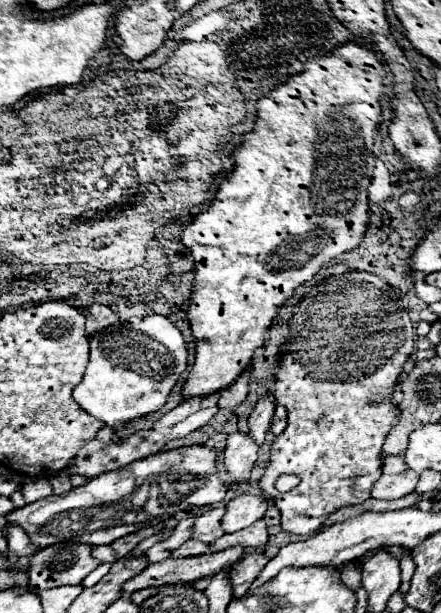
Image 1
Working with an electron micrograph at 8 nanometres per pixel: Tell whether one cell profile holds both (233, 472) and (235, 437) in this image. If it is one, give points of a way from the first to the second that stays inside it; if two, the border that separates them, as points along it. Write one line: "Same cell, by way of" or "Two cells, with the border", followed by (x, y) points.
Same cell, by way of (237, 455)

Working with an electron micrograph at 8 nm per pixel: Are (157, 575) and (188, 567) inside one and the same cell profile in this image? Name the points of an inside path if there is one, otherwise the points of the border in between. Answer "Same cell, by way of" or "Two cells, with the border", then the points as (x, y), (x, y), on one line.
Same cell, by way of (161, 572)

